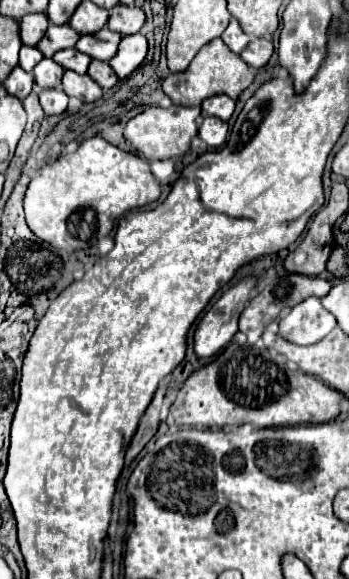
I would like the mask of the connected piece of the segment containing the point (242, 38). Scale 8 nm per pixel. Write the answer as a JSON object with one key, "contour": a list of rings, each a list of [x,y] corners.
{"contour":[[[231,19],[229,27],[223,31],[221,39],[223,39],[225,45],[227,45],[233,53],[237,53],[237,55],[239,55],[239,53],[245,49],[245,45],[251,41],[251,37],[241,29],[241,25],[239,25],[237,19]]]}

